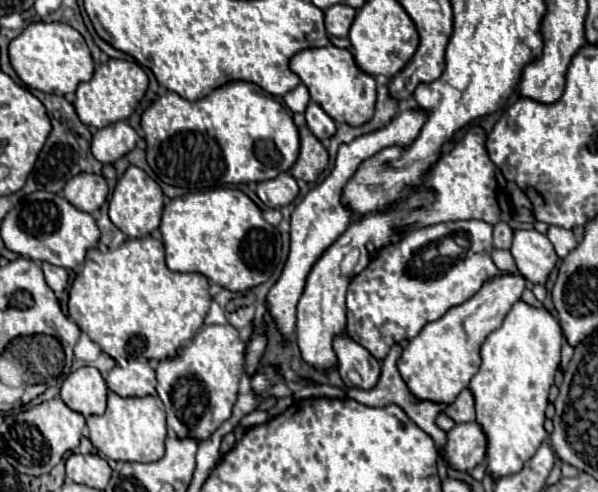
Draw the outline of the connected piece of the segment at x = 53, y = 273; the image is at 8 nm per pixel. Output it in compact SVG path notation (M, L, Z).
M43 263L43 273L47 279L47 285L59 295L65 291L67 283L69 283L69 271L63 267L55 267L51 263Z

